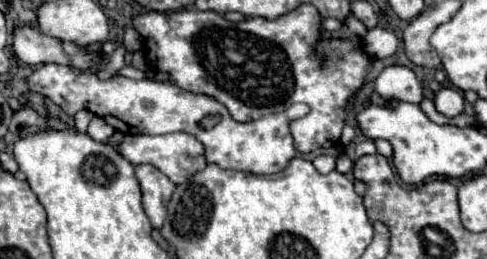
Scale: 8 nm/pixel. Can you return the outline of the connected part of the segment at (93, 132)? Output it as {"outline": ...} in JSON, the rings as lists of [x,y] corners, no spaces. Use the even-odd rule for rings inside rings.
{"outline":[[[93,117],[93,121],[89,123],[89,127],[87,127],[87,133],[89,133],[89,137],[93,137],[95,141],[101,141],[101,143],[105,143],[105,141],[109,141],[109,137],[113,135],[113,127],[111,125],[107,125],[101,117]]]}

